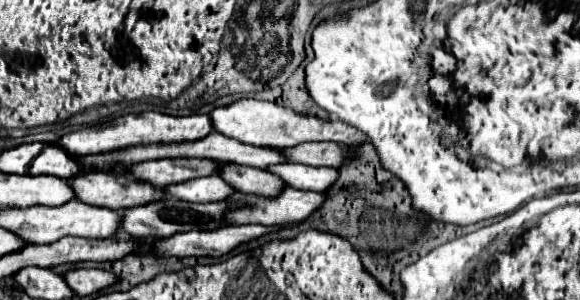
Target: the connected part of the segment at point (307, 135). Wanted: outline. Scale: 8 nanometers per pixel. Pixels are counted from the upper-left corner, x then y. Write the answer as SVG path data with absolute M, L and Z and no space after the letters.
M239 99L229 107L217 107L209 117L213 117L215 131L257 147L293 147L305 141L335 141L345 145L357 145L365 141L365 135L361 135L355 127L345 127L345 123L341 121L325 123L317 117L303 117L285 107L257 99Z

